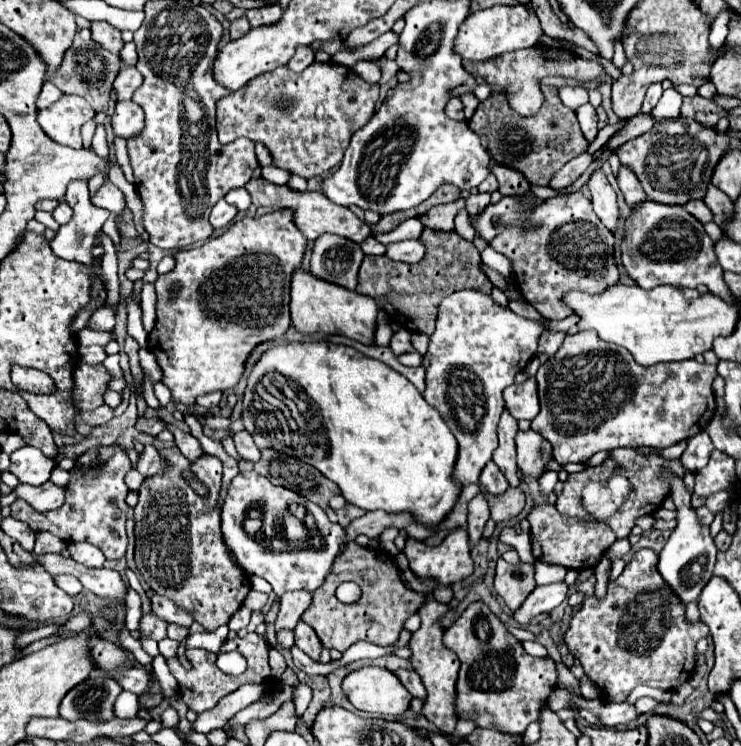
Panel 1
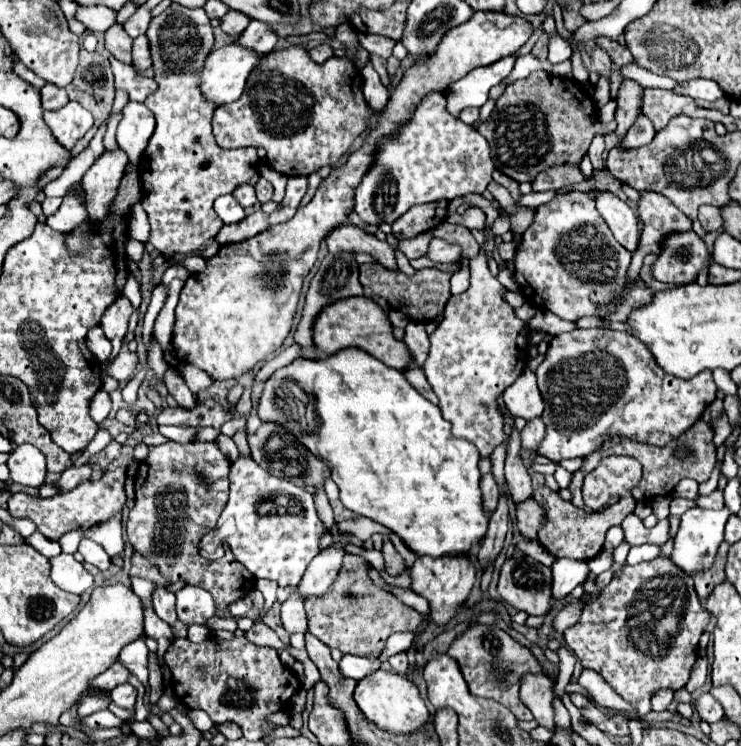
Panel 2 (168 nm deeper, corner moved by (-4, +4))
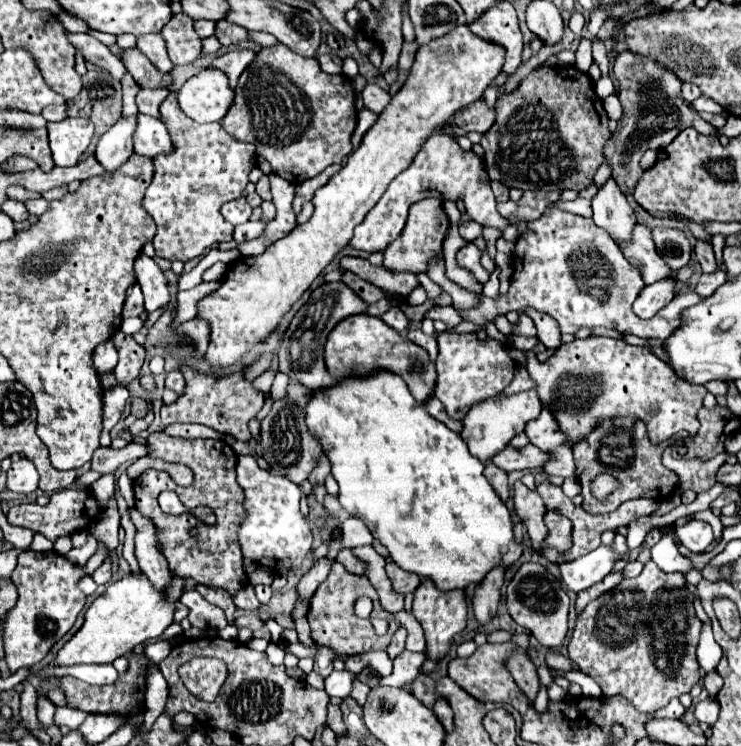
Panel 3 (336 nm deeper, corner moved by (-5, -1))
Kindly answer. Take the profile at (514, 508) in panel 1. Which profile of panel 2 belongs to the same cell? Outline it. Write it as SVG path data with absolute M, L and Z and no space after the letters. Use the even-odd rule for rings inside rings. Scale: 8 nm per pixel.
M529 498L529 502L517 506L517 520L519 520L519 532L527 540L537 540L537 532L547 522L547 516L543 508L533 498Z

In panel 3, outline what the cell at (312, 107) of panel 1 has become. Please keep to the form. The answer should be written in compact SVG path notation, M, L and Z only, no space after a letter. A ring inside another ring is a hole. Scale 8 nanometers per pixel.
M278 43L274 47L264 47L256 55L254 63L250 63L250 67L246 67L246 71L240 75L236 99L220 125L236 139L254 143L258 155L266 157L266 161L272 165L272 173L296 185L316 177L332 163L342 163L342 159L352 151L350 137L356 127L356 115L356 93L352 93L352 81L348 77L328 75L320 71L314 57L302 57Z

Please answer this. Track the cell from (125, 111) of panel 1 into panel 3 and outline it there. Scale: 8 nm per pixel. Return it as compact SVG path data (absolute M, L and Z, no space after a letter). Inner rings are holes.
M138 113L138 123L134 131L134 153L144 157L154 157L172 149L170 135L160 119Z

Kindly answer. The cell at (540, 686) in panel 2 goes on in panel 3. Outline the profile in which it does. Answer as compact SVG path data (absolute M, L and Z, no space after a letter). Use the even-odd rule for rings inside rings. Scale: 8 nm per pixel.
M518 649L516 655L506 665L508 665L508 671L512 673L516 685L520 687L520 691L526 695L526 699L530 703L534 703L534 699L536 699L536 695L540 691L540 679L538 679L536 667L530 661L526 649Z

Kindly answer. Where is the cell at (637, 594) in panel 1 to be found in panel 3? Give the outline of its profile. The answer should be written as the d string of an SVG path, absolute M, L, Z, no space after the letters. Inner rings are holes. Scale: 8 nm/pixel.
M648 561L648 563L646 563L646 565L644 565L644 569L642 569L642 573L640 573L640 575L638 575L638 577L634 577L634 579L624 579L624 581L622 581L622 583L620 583L620 585L616 585L616 587L614 587L614 589L610 589L610 591L608 591L608 593L604 593L604 595L602 595L602 597L598 597L598 599L596 599L596 601L592 601L592 603L590 603L590 605L586 605L586 609L584 609L584 611L582 611L582 615L580 615L580 617L578 617L578 621L576 621L576 627L574 627L574 633L572 633L572 639L570 639L570 643L568 643L568 657L570 657L570 659L572 659L572 661L574 661L574 663L576 663L576 667L578 667L578 669L580 669L580 671L582 671L582 673L586 673L586 675L590 675L590 677L592 677L592 679L594 679L594 681L596 681L596 683L598 683L598 685L600 685L600 689L602 689L602 693L604 693L604 695L622 695L622 697L626 697L626 699L628 699L628 701L630 701L630 703L632 703L632 705L634 705L634 709L638 709L638 711L640 711L640 713L654 713L654 711L658 711L658 709L662 709L662 707L666 707L666 705L668 705L668 701L670 701L670 699L674 699L674 697L680 697L680 695L682 695L682 693L690 693L690 689L692 689L692 687L694 687L694 685L696 685L696 683L698 683L698 681L700 681L700 665L698 665L698 661L696 661L696 645L698 645L698 639L700 639L700 633L702 633L702 621L700 621L700 619L698 619L698 617L696 617L696 611L694 611L694 595L692 595L692 591L690 591L690 589L688 589L688 585L686 585L686 579L684 579L684 573L678 573L678 571L676 571L676 573L664 573L664 571L660 571L660 569L658 569L658 567L656 567L656 565L654 565L654 563L652 563L652 561ZM628 629L632 629L632 635L630 635L630 637L628 637L628 641L626 641L626 643L622 643L622 631L628 631Z

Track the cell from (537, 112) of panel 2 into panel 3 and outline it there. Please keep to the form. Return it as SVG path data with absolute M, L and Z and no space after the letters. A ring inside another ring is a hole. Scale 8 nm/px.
M554 67L550 71L530 73L520 85L496 101L496 121L486 135L482 135L480 145L484 147L484 161L492 181L506 183L522 191L528 189L576 189L582 191L592 183L596 169L602 165L602 147L610 139L608 115L604 111L602 99L594 93L590 77L576 67Z

